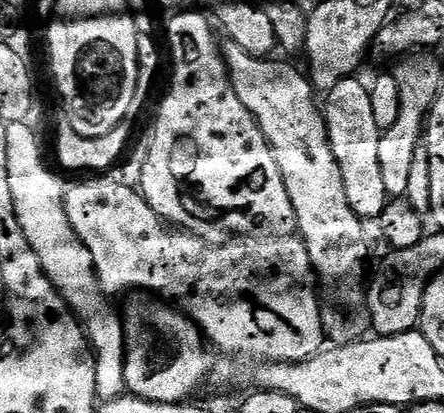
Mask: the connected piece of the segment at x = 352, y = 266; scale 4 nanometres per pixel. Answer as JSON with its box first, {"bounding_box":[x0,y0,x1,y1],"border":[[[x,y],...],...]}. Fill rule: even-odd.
{"bounding_box":[218,37,372,346],"border":[[[225,37],[218,49],[230,76],[230,84],[238,100],[246,104],[250,116],[260,126],[262,136],[270,144],[274,152],[274,161],[278,163],[278,172],[282,172],[282,184],[286,184],[286,192],[290,195],[290,204],[294,204],[296,228],[299,237],[303,238],[310,252],[312,269],[318,279],[318,297],[320,314],[324,317],[324,337],[329,343],[345,346],[351,342],[359,342],[369,333],[372,317],[368,312],[366,295],[366,278],[364,282],[364,265],[368,262],[368,242],[364,239],[365,223],[350,208],[350,200],[346,200],[346,184],[342,184],[342,168],[334,160],[334,152],[328,143],[328,129],[324,123],[324,115],[318,105],[317,91],[306,77],[305,71],[288,62],[272,62],[268,58],[250,56],[234,40]]]}

